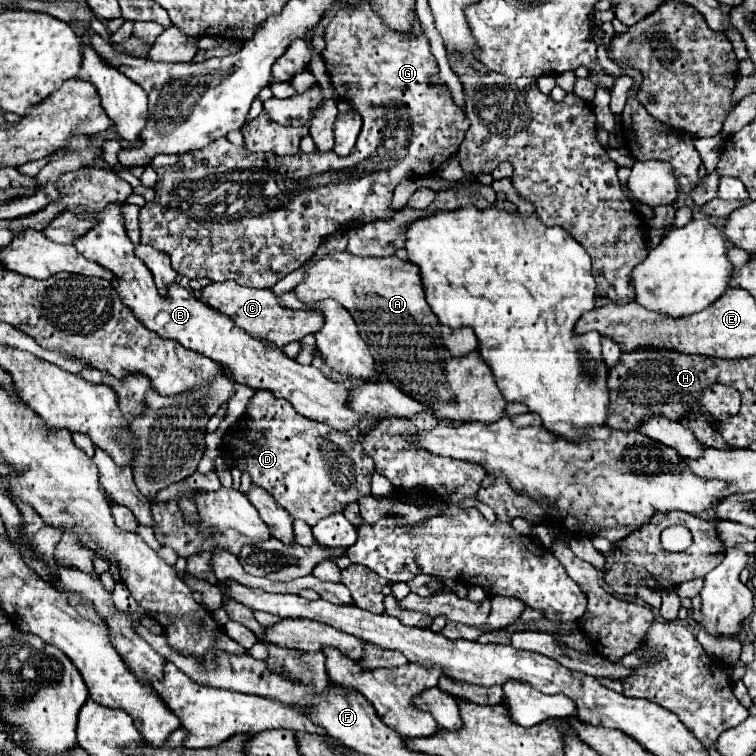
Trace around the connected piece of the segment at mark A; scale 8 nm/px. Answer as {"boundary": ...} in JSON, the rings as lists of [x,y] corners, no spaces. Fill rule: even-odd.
{"boundary":[[[336,250],[324,258],[308,258],[302,270],[306,278],[294,288],[298,300],[306,304],[316,304],[326,298],[340,302],[354,316],[382,374],[440,418],[476,418],[490,424],[496,418],[526,412],[526,406],[504,400],[490,366],[486,366],[476,352],[456,358],[442,348],[436,334],[438,322],[426,304],[416,264],[400,258],[370,258]]]}

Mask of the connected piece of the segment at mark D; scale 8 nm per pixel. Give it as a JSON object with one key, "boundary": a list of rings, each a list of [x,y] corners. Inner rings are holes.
{"boundary":[[[258,390],[252,396],[244,418],[224,436],[228,438],[228,444],[224,440],[224,452],[240,470],[248,472],[256,484],[262,484],[262,488],[266,488],[276,498],[276,502],[290,512],[290,516],[314,526],[318,520],[340,512],[350,500],[358,500],[370,494],[370,476],[374,472],[374,462],[362,454],[362,446],[360,442],[356,442],[356,426],[348,432],[336,432],[322,422],[300,416],[286,398],[276,398],[268,390]]]}

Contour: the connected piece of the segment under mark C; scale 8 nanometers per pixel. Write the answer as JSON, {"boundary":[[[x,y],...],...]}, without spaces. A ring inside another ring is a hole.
{"boundary":[[[234,280],[224,282],[210,282],[202,288],[202,302],[210,304],[214,310],[230,316],[236,326],[248,332],[254,338],[270,340],[278,348],[298,342],[308,334],[316,334],[324,324],[324,314],[320,310],[290,310],[278,302],[278,296],[270,288],[246,288],[238,286]]]}

